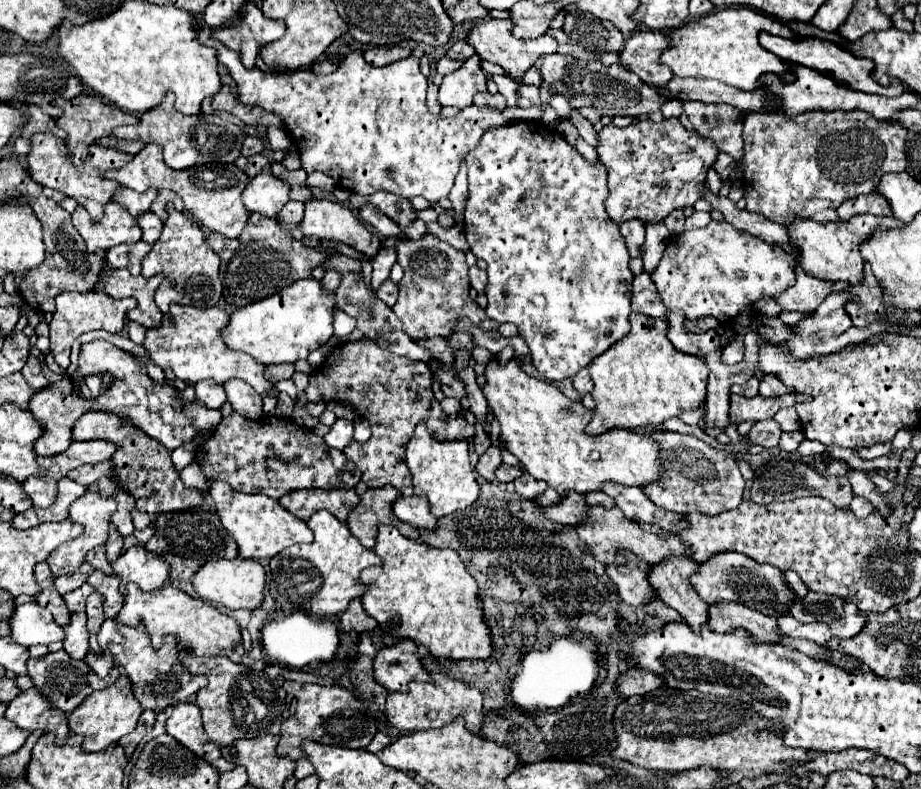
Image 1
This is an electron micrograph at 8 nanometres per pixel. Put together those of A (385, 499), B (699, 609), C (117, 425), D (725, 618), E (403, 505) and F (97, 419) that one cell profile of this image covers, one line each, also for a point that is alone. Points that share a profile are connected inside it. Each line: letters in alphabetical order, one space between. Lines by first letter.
A
B
C F
D
E

